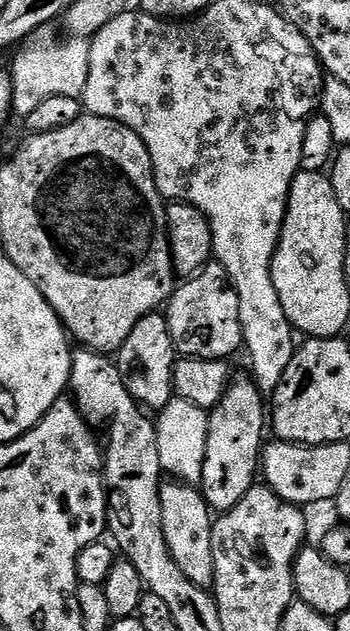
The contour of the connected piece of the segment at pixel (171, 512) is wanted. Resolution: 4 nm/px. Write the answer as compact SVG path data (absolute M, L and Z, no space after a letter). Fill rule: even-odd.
M176 479L162 484L161 506L163 507L163 535L167 539L167 547L179 563L179 571L191 579L201 589L212 590L213 576L215 575L215 555L213 554L213 523L215 514L205 501L205 496L201 494L200 488L196 485L186 485Z

